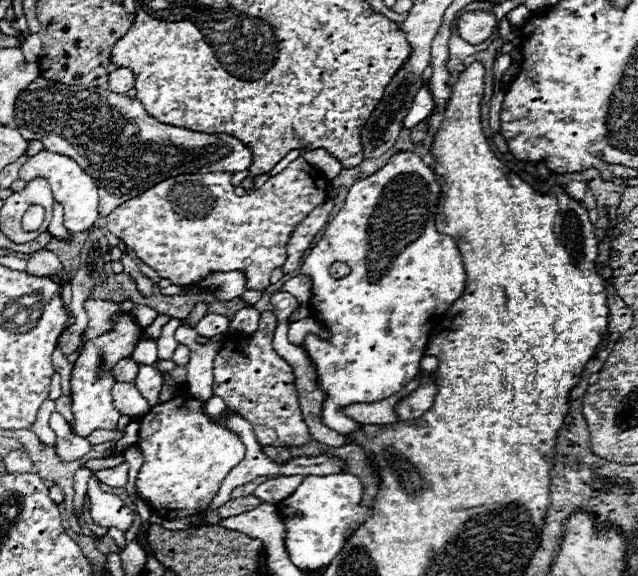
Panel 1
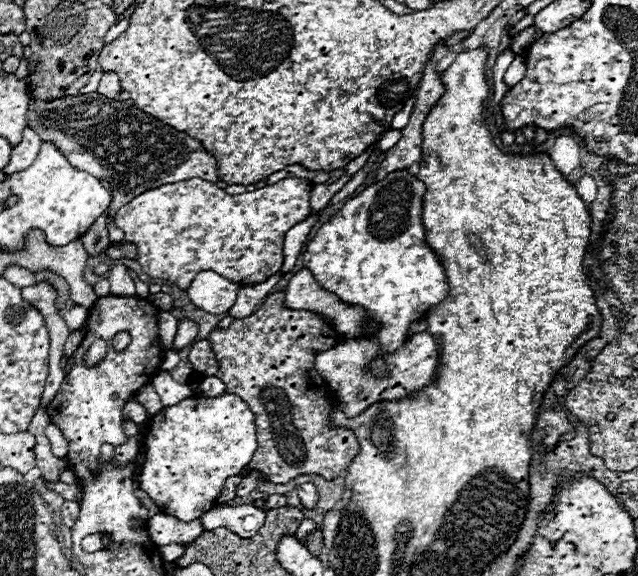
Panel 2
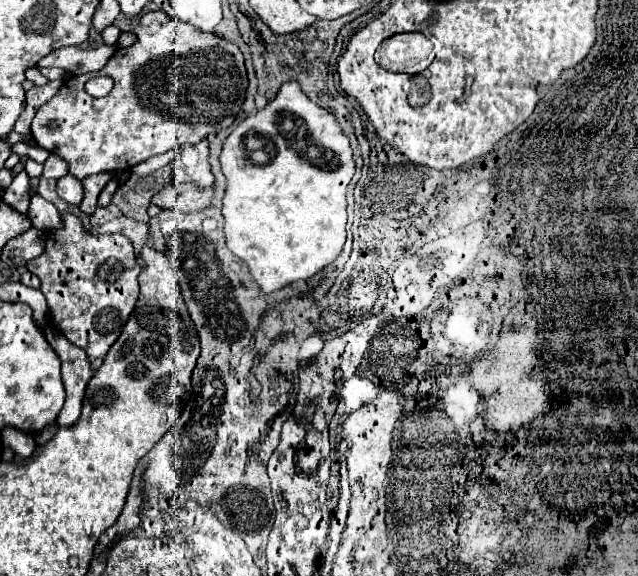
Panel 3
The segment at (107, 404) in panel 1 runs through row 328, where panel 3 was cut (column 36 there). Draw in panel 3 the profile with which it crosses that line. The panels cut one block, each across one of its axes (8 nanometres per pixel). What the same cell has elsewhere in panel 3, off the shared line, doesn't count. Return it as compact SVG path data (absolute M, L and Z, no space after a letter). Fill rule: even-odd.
M162 10L144 14L134 34L136 42L128 48L118 48L102 70L68 78L58 94L48 104L38 108L32 120L32 138L36 144L66 160L70 174L78 180L100 172L126 170L148 160L150 156L164 154L182 144L196 144L208 134L228 128L244 104L248 78L242 52L236 44L212 32L202 32L190 24L174 20ZM92 76L110 76L114 80L114 90L104 98L92 98L84 90L86 80ZM52 120L58 122L56 130L48 126Z

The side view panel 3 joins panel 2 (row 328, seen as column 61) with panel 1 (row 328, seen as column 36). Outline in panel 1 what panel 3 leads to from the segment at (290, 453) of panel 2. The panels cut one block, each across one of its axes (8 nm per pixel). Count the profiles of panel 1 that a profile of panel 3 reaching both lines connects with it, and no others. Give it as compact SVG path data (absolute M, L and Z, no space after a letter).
M262 312L256 334L232 338L226 334L214 358L214 396L220 396L230 410L244 416L254 432L258 444L264 446L304 446L312 440L298 402L294 384L294 370L272 348L272 336L278 326L274 312Z

